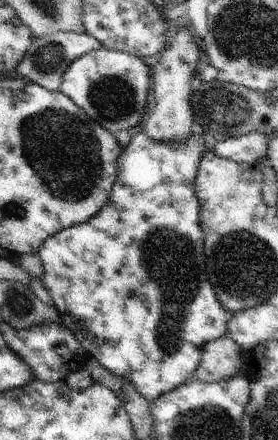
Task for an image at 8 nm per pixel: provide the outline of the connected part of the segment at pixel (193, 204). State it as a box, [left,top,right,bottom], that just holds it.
[39,127,231,403]

